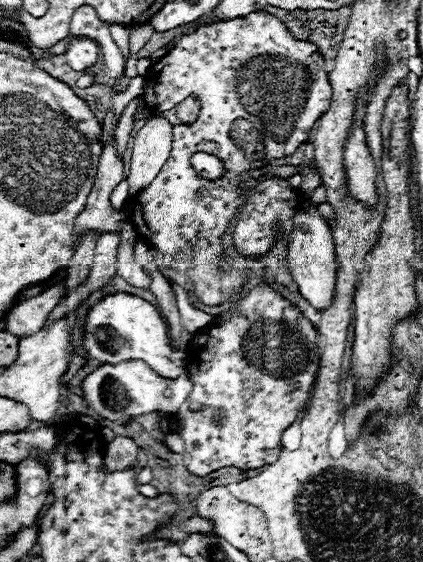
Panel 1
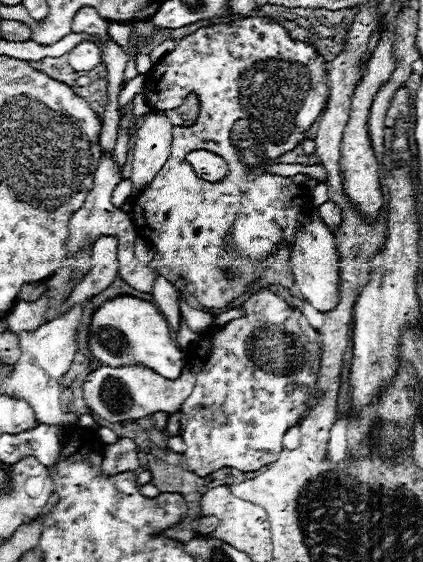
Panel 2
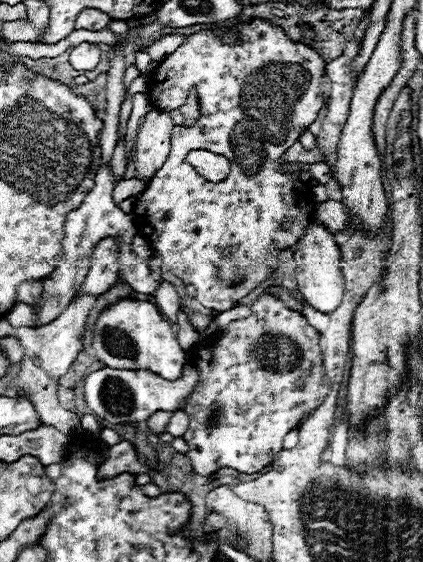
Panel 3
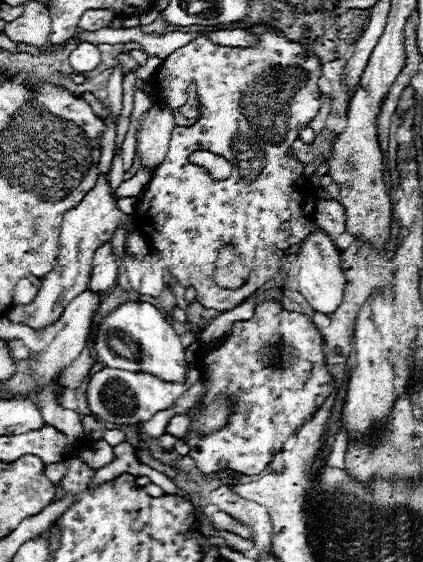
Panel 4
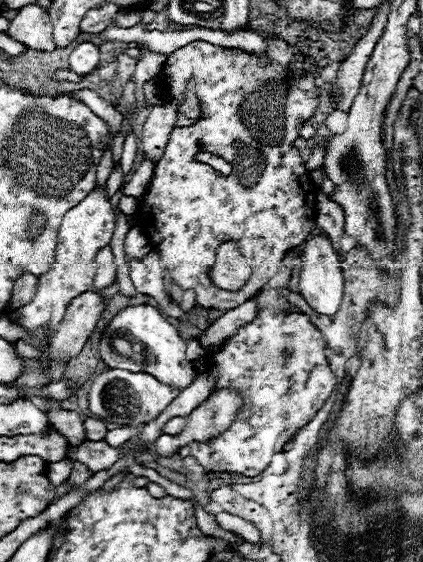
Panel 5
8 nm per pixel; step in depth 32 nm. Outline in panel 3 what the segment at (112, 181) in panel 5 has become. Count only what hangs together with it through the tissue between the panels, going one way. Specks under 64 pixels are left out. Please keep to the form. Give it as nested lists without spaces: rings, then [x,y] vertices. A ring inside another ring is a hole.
[[[122,138],[118,140],[111,159],[112,172],[116,180],[115,185],[123,180],[123,174],[126,168],[125,152],[125,139]]]

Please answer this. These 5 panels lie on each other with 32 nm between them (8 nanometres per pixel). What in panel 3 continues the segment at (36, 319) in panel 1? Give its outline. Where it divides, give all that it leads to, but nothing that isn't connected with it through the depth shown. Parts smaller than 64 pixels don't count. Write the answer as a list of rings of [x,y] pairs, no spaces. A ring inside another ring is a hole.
[[[16,304],[6,312],[6,320],[12,326],[32,326],[34,320],[34,312],[28,304]]]

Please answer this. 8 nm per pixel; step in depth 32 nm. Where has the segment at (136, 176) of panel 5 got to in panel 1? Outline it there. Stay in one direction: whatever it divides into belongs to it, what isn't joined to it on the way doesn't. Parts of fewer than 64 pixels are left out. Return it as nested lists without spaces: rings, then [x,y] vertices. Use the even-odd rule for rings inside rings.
[[[118,184],[110,196],[110,204],[116,208],[116,210],[122,210],[124,204],[128,202],[130,198],[130,184]]]

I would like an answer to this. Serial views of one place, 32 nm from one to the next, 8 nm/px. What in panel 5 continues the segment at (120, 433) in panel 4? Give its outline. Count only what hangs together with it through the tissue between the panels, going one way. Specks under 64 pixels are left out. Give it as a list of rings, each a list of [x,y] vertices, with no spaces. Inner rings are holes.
[[[121,427],[111,431],[108,431],[105,437],[105,441],[112,447],[119,447],[124,442],[140,436],[141,427]]]

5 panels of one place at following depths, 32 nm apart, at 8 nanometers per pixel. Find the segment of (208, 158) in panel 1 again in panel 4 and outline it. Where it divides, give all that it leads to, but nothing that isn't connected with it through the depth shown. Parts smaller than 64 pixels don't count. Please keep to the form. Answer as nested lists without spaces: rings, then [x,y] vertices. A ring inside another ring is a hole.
[[[212,154],[210,158],[212,158],[212,160],[190,160],[190,162],[208,168],[208,172],[210,172],[214,178],[230,176],[232,164],[230,164],[226,158],[222,158],[222,156],[218,156],[218,154]]]

